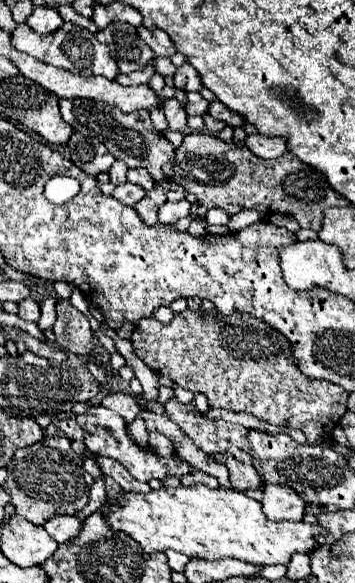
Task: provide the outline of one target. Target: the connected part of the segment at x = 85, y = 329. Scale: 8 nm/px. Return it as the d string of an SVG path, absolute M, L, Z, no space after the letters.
M58 300L56 304L56 324L52 328L56 342L72 352L72 354L80 354L80 356L88 356L92 352L96 352L96 344L94 344L94 332L90 328L88 318L74 308L68 300Z

